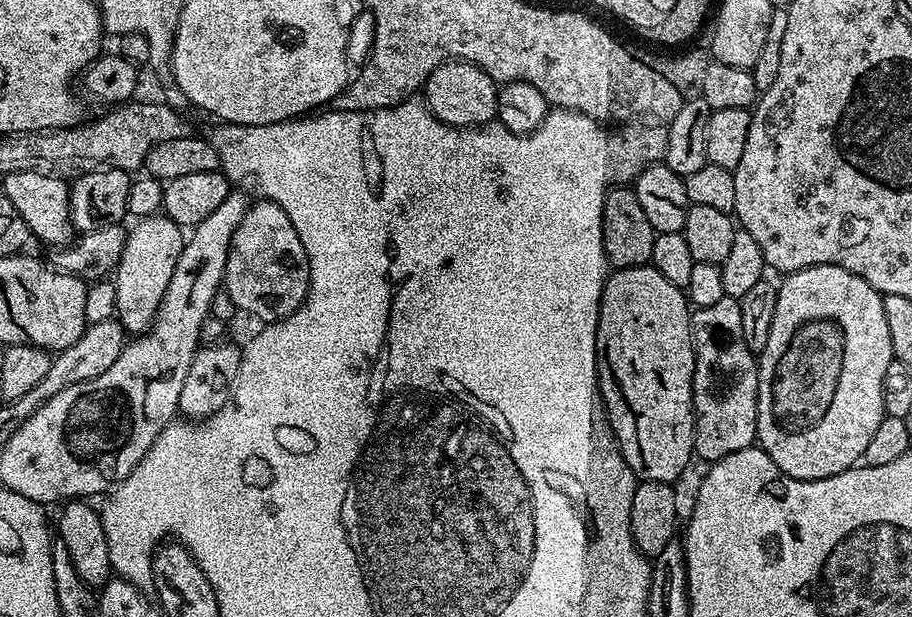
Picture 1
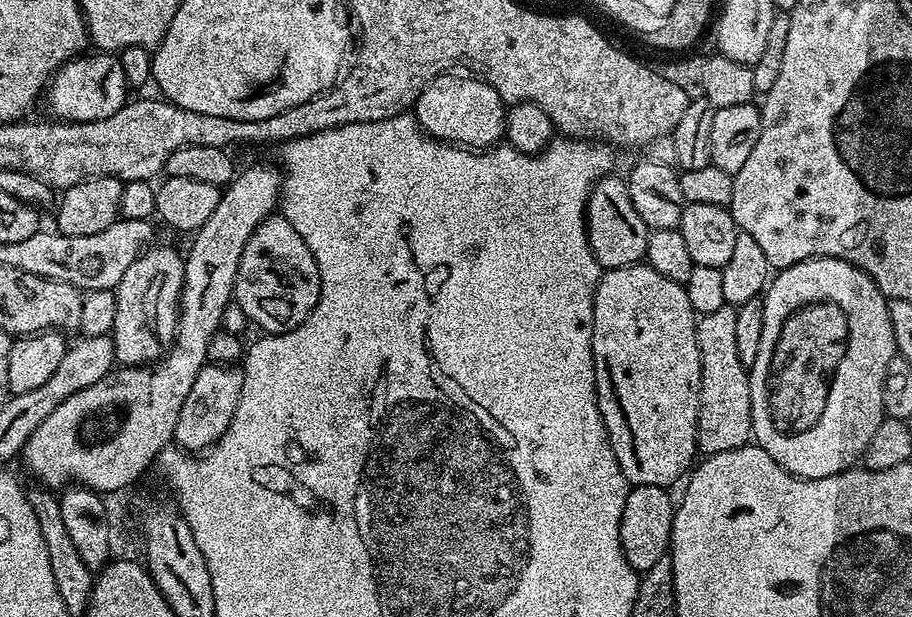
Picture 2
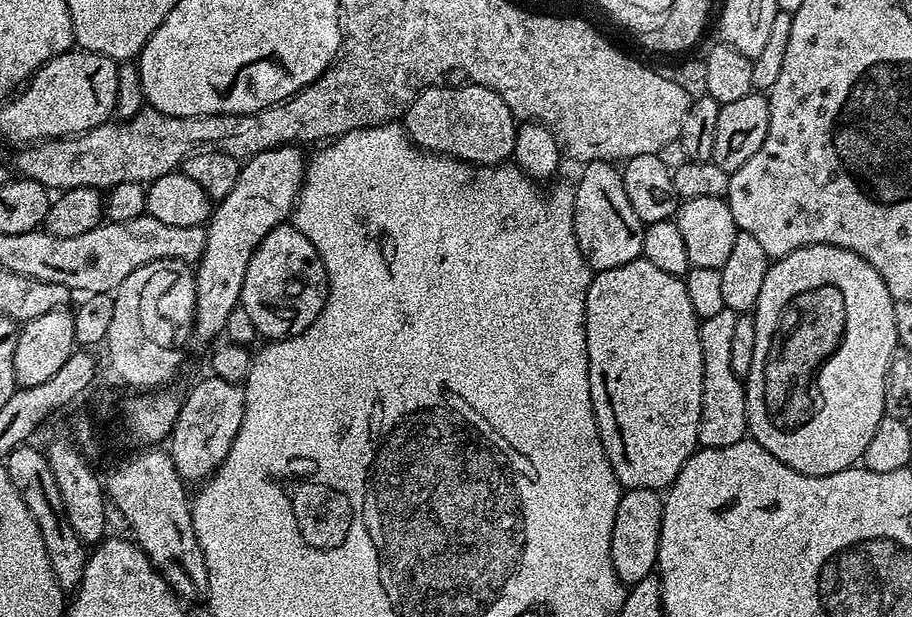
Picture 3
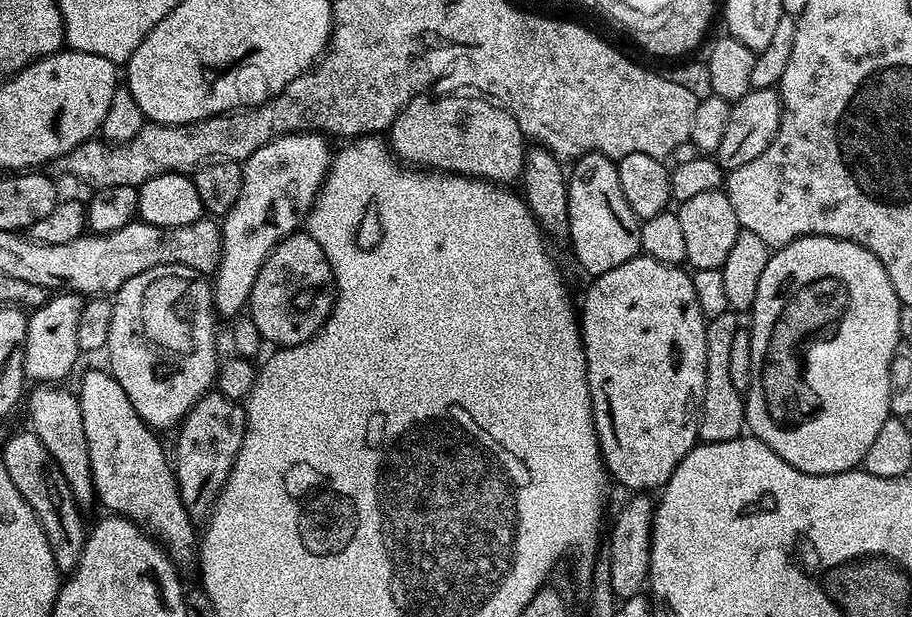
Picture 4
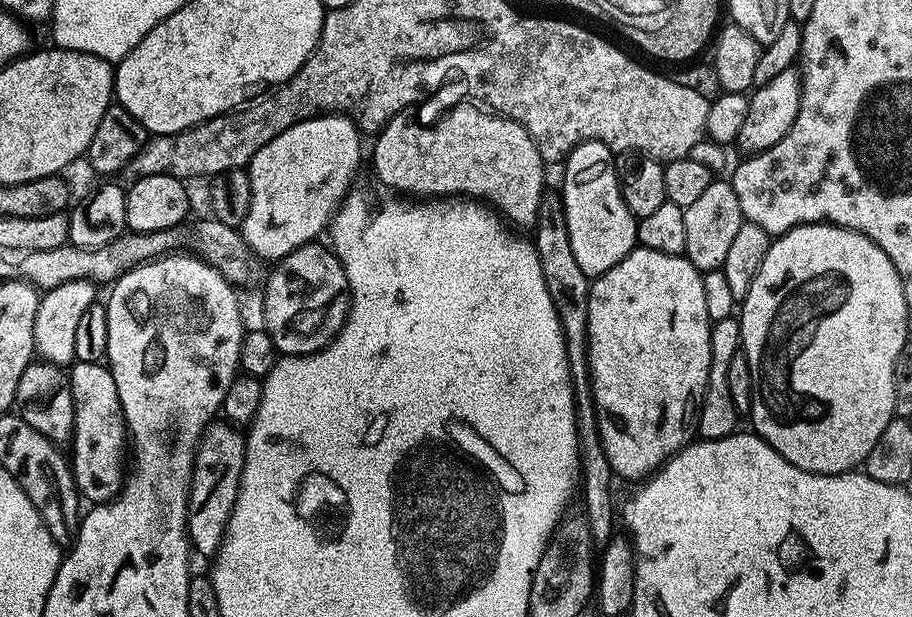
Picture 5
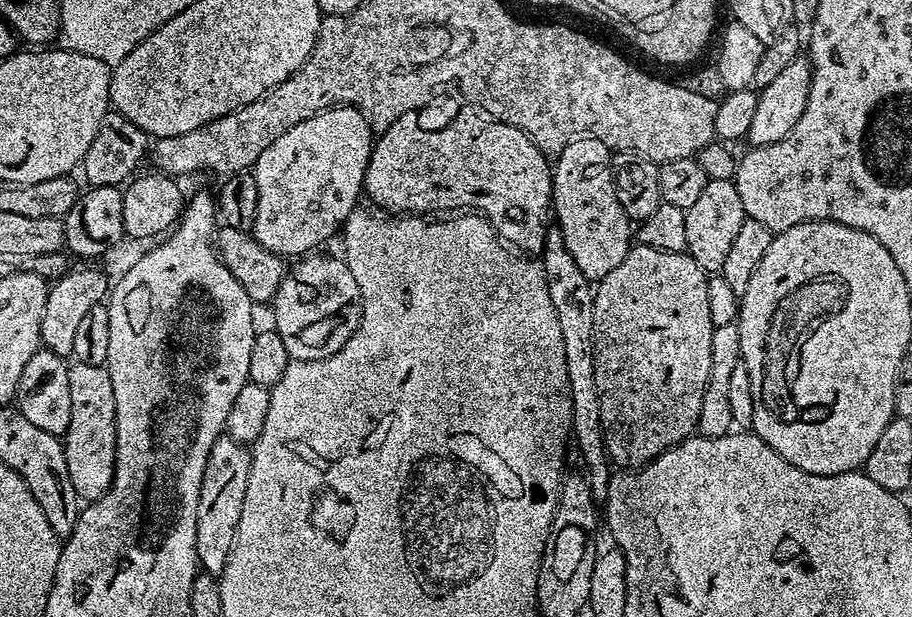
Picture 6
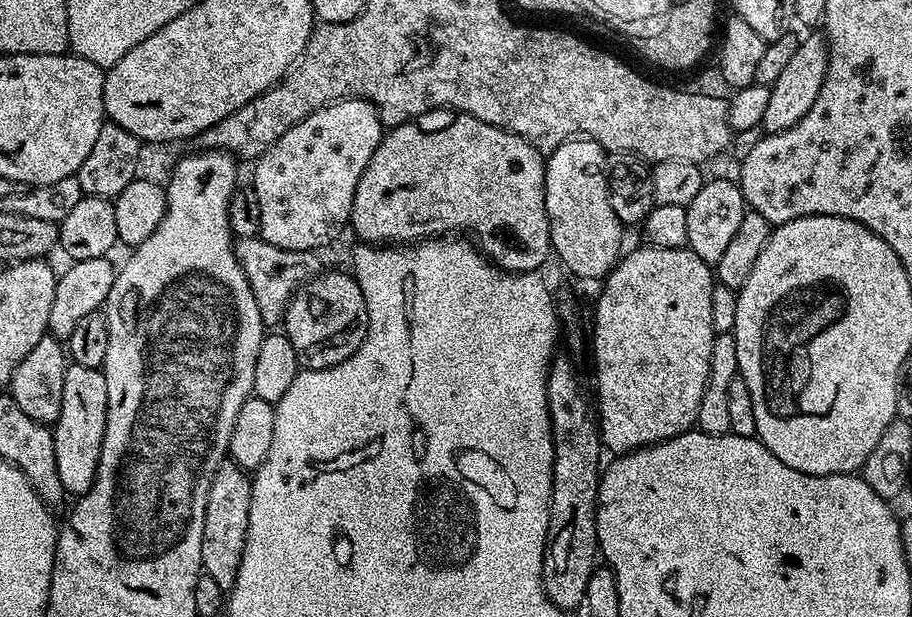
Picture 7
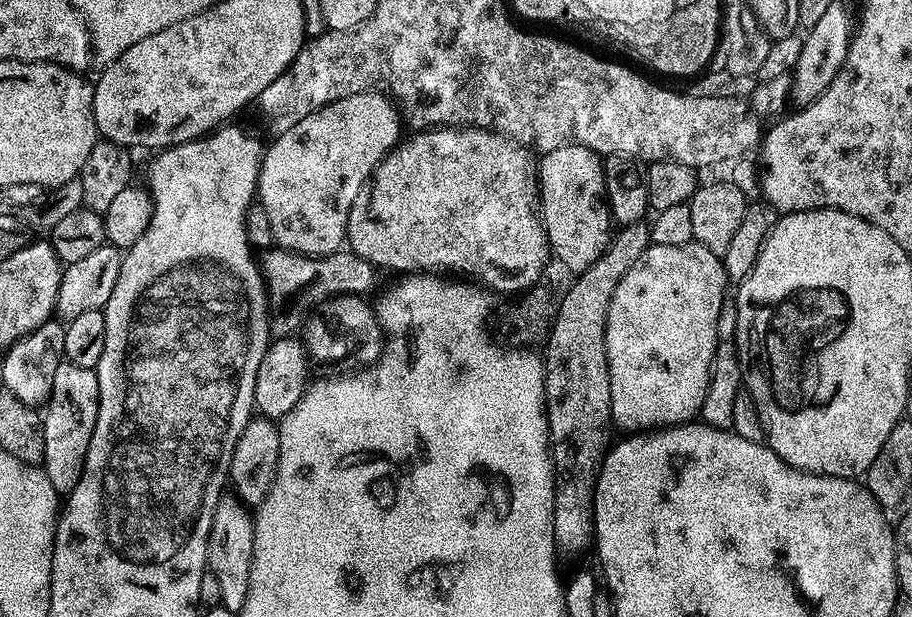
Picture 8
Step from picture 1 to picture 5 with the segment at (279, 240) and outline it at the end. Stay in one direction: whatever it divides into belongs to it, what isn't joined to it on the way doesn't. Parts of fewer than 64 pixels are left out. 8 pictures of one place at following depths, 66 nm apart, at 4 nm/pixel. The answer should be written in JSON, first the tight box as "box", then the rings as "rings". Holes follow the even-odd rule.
{"box":[262,243,350,356],"rings":[[[320,243],[303,244],[275,261],[276,269],[264,284],[262,327],[270,334],[277,353],[285,356],[305,356],[325,348],[348,316],[350,297],[344,267],[331,247]]]}

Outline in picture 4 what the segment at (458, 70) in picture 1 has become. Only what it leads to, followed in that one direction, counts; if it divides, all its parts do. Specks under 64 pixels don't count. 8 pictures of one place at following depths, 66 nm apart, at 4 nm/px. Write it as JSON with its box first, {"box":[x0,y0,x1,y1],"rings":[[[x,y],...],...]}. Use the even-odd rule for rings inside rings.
{"box":[390,95,526,186],"rings":[[[431,95],[415,96],[398,114],[391,126],[390,147],[397,160],[420,170],[435,170],[457,176],[477,176],[480,180],[490,180],[501,186],[511,185],[511,180],[519,181],[524,170],[526,137],[518,122],[499,104],[476,96],[440,96],[431,100]]]}

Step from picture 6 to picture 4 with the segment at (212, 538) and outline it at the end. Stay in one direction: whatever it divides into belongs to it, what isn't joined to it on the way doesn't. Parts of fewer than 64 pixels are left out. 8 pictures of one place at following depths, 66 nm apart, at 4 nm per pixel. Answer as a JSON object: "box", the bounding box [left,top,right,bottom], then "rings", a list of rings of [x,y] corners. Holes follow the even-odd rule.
{"box":[174,390,248,522],"rings":[[[213,390],[204,395],[197,402],[179,425],[180,437],[176,440],[176,456],[174,452],[174,471],[176,484],[180,487],[180,497],[186,506],[188,516],[194,522],[207,521],[212,515],[212,509],[216,507],[216,500],[220,497],[220,491],[226,486],[226,482],[232,473],[232,467],[236,465],[238,450],[244,441],[244,427],[248,425],[246,408],[243,403],[231,400],[219,390]]]}

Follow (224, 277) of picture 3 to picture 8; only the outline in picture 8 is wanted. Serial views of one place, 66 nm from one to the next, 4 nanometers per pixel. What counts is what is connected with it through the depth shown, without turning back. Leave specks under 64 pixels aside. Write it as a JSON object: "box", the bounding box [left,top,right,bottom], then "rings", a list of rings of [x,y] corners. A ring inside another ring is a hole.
{"box":[258,91,402,256],"rings":[[[370,91],[350,94],[346,98],[335,100],[332,104],[322,106],[316,112],[306,114],[306,118],[302,118],[302,122],[296,123],[295,126],[290,126],[290,130],[286,130],[286,134],[275,137],[271,141],[272,145],[269,148],[267,145],[263,149],[260,162],[260,179],[258,181],[258,203],[266,210],[266,218],[270,218],[273,241],[279,247],[287,248],[293,252],[300,252],[304,256],[328,256],[332,252],[341,251],[346,244],[348,215],[352,209],[354,198],[358,198],[358,190],[362,190],[367,185],[372,171],[380,165],[380,161],[396,147],[402,136],[400,128],[402,129],[402,117],[395,103],[385,96],[383,92]]]}

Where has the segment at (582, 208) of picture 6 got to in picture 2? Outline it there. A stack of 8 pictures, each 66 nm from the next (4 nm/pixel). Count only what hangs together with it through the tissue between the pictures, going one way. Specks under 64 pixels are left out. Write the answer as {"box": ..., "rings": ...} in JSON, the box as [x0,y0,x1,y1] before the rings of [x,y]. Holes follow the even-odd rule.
{"box":[588,174,650,269],"rings":[[[616,174],[600,177],[588,196],[588,241],[594,258],[601,269],[625,268],[631,264],[639,264],[646,254],[646,242],[650,229],[638,210],[634,210],[634,202],[630,202],[630,190],[623,179]]]}

